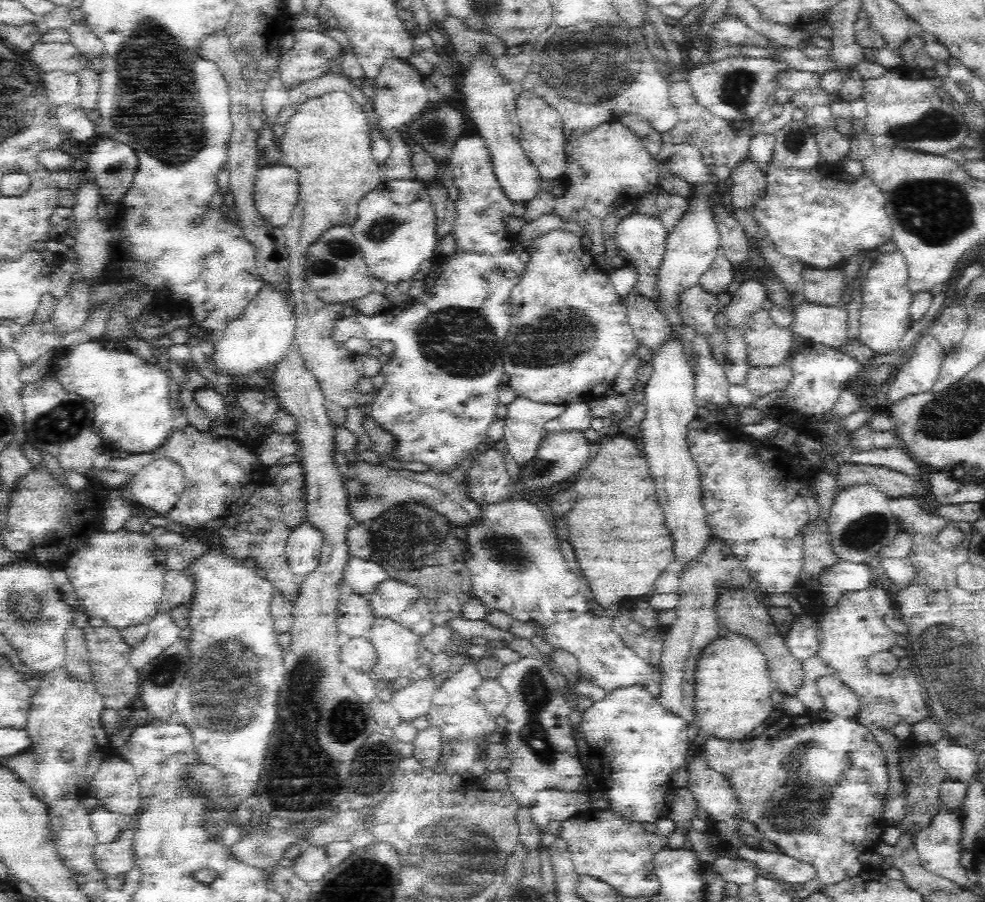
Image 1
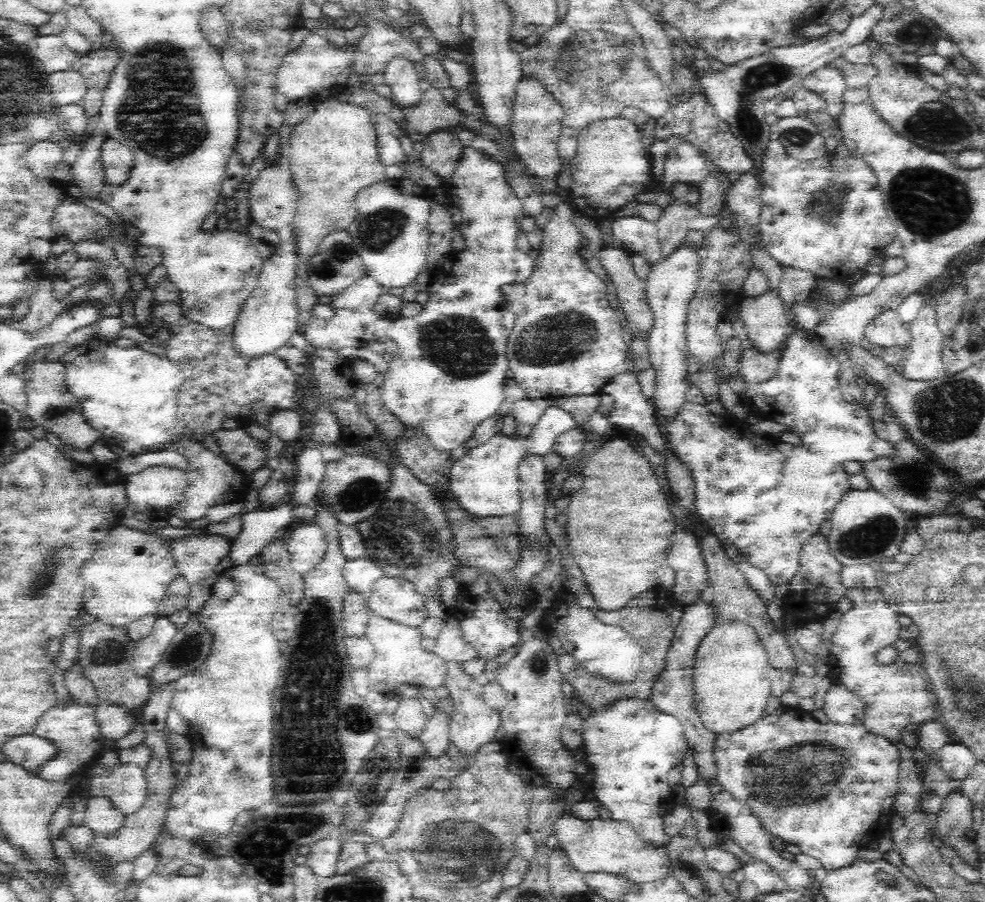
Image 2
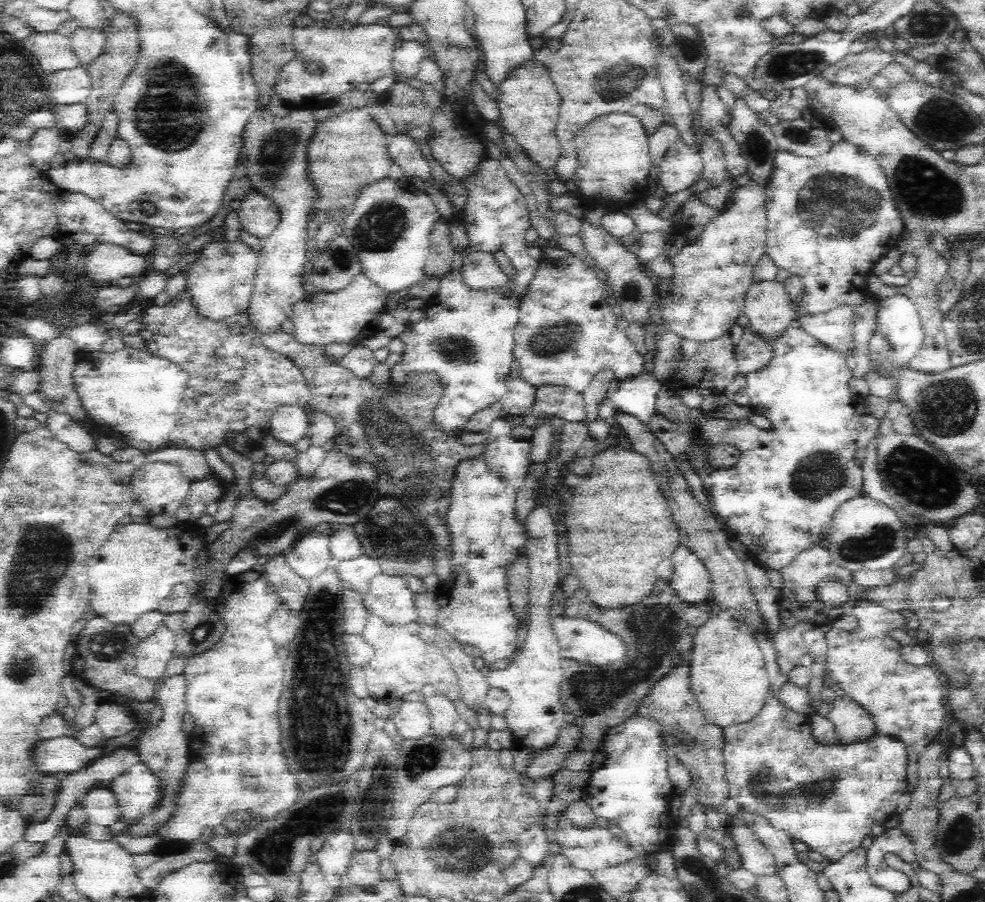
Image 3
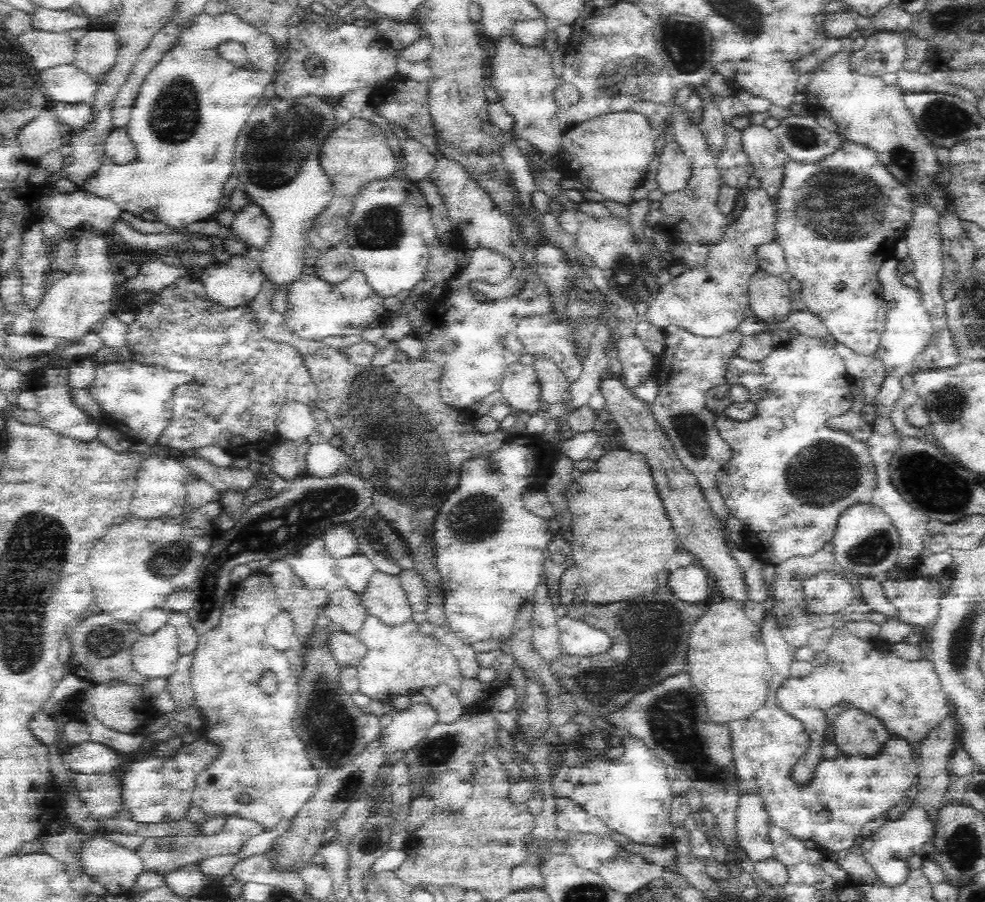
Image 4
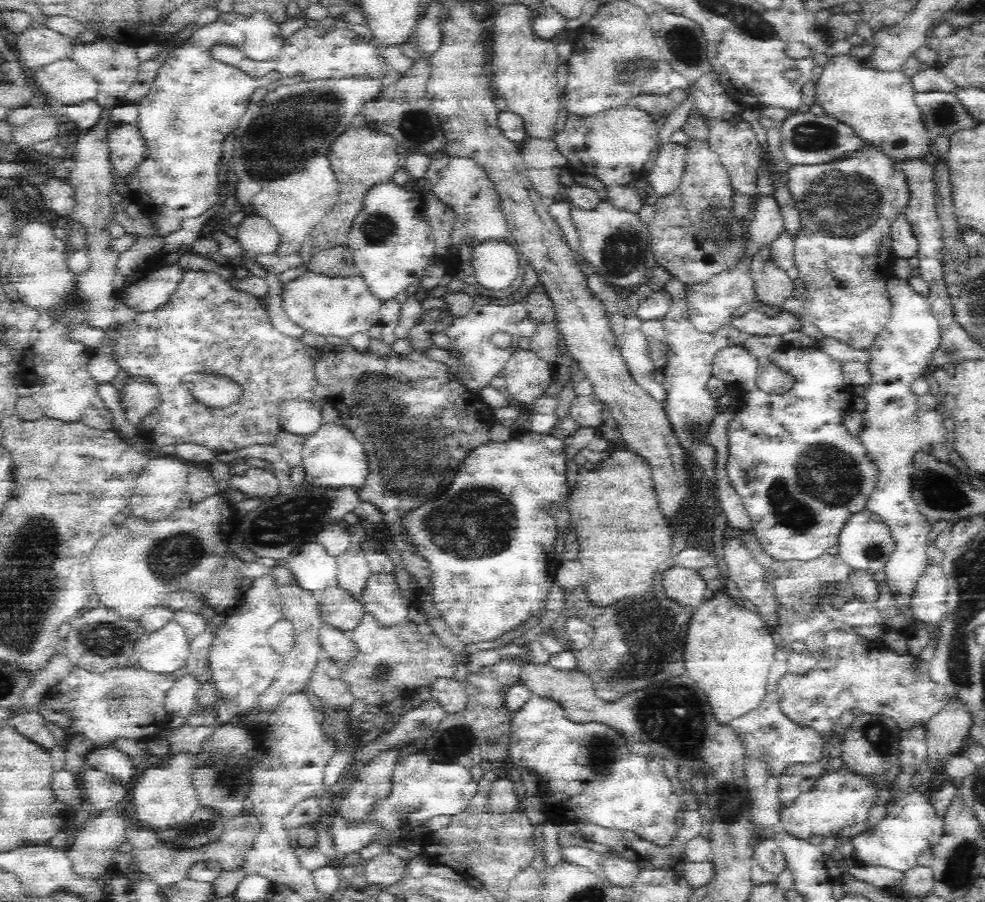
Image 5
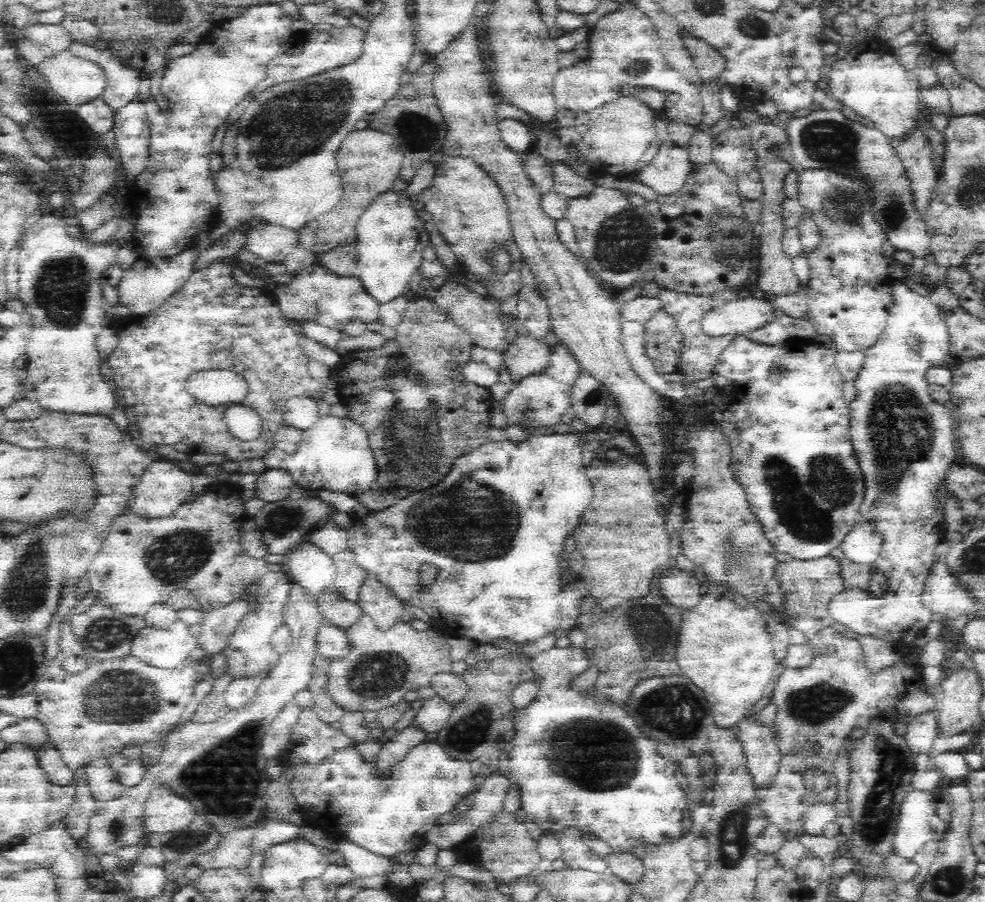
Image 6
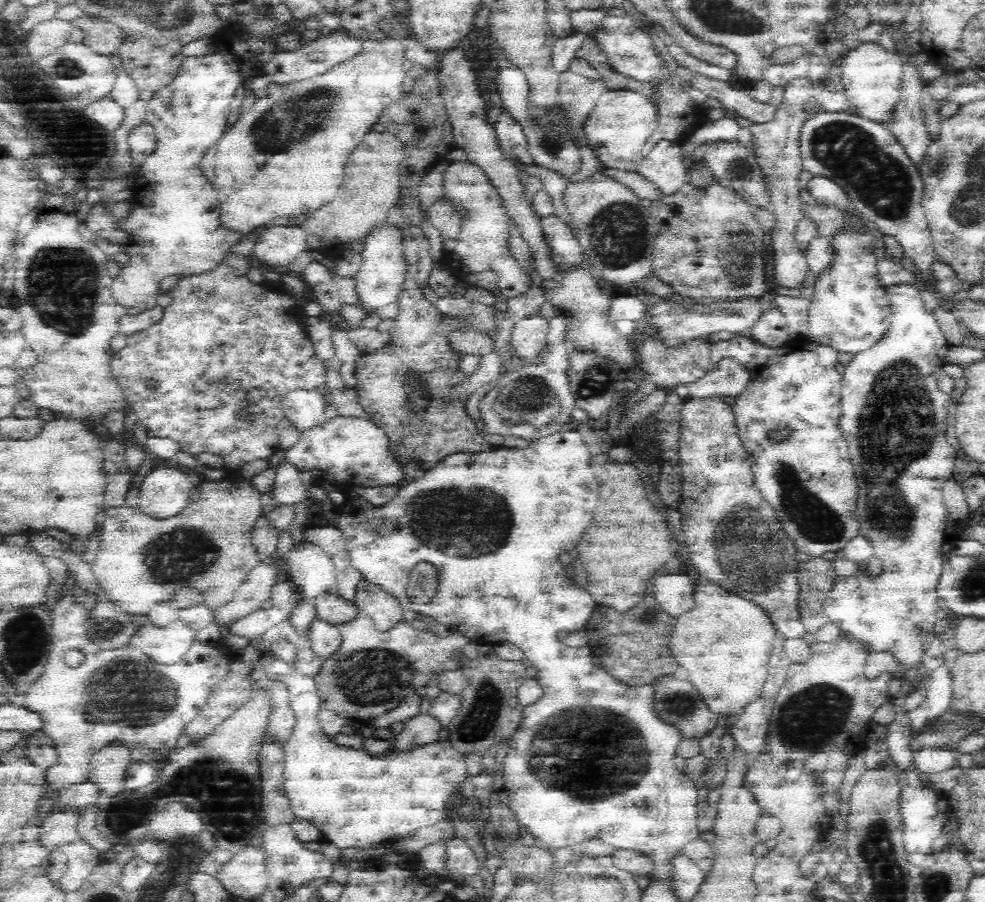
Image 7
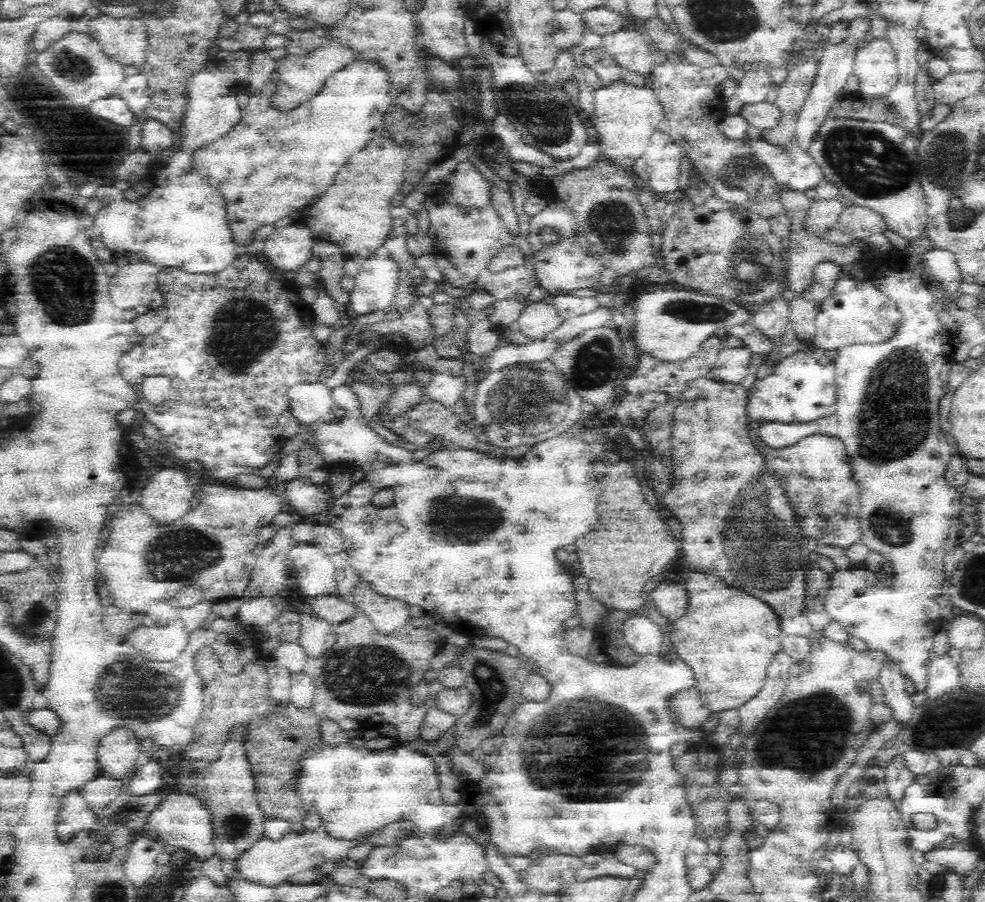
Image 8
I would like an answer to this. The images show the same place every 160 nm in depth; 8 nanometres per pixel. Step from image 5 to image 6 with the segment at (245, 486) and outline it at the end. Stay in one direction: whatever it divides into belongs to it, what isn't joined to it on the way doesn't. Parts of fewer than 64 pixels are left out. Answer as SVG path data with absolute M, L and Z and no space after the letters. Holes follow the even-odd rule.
M267 469L256 480L256 497L266 503L278 502L289 498L296 484L290 472L284 469Z

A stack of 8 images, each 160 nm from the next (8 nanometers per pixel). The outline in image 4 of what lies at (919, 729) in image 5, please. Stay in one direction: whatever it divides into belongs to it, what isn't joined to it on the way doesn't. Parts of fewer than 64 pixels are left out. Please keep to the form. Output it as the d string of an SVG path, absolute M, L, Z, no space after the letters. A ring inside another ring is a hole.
M766 611L763 620L764 622L760 624L762 639L767 662L772 668L772 680L769 684L766 703L748 718L727 723L732 735L733 761L739 780L737 786L740 787L741 793L744 791L760 793L772 825L788 830L794 838L812 840L818 845L818 848L832 850L838 855L841 850L854 846L854 841L860 836L864 824L880 818L888 808L896 806L904 798L906 790L917 781L920 765L919 749L905 738L892 736L878 756L872 756L872 758L848 756L843 752L835 759L822 760L808 784L798 786L790 781L790 774L796 762L808 752L810 746L810 737L803 724L780 709L776 701L776 692L782 682L789 677L796 651L786 643L772 611Z

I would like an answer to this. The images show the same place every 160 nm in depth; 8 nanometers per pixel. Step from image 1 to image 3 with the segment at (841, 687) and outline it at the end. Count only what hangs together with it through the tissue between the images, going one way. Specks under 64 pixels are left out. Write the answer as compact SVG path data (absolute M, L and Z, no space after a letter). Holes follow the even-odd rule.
M841 693L830 706L826 717L832 721L840 744L869 741L877 734L873 718Z

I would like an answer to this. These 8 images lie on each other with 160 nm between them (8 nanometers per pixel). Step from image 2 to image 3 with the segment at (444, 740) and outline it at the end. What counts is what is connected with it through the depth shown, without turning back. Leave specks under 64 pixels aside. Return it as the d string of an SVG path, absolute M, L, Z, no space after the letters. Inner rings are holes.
M438 692L432 698L426 699L426 705L430 711L431 732L439 737L450 735L459 718L455 703Z

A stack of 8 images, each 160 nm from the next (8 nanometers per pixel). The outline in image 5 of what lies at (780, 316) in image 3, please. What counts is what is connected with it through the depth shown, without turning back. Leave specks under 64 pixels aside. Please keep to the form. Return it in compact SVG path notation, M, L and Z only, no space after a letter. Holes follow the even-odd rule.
M770 243L763 244L751 258L751 277L755 282L757 304L777 306L782 309L783 303L792 298L794 294L793 280L788 277L786 271L776 265L770 253Z

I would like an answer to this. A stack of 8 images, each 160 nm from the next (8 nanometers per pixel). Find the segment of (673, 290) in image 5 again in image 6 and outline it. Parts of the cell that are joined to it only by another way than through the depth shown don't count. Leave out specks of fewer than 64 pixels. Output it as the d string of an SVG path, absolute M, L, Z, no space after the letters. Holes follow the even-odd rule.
M662 288L657 298L662 305L661 310L667 312L676 321L676 325L678 325L678 328L682 330L682 335L684 335L684 348L682 348L684 349L684 354L682 354L682 362L679 371L684 378L682 378L681 382L684 384L684 387L688 387L688 396L694 398L694 401L698 404L700 396L699 392L694 387L694 382L712 376L714 373L713 370L718 364L722 349L728 346L736 336L734 336L734 334L726 334L726 336L711 337L706 335L702 330L702 317L718 304L717 300L715 300L712 295L686 295Z

